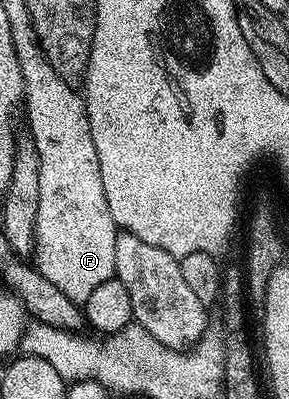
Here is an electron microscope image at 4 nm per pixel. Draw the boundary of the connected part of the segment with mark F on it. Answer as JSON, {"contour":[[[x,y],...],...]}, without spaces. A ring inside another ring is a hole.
{"contour":[[[22,47],[22,76],[24,78],[24,108],[30,113],[32,146],[38,154],[39,201],[34,214],[32,259],[36,270],[52,281],[60,293],[75,301],[85,301],[96,285],[115,278],[114,257],[116,220],[106,199],[96,145],[90,119],[86,116],[83,96],[73,91],[67,80],[61,79],[42,54],[41,47]]]}

